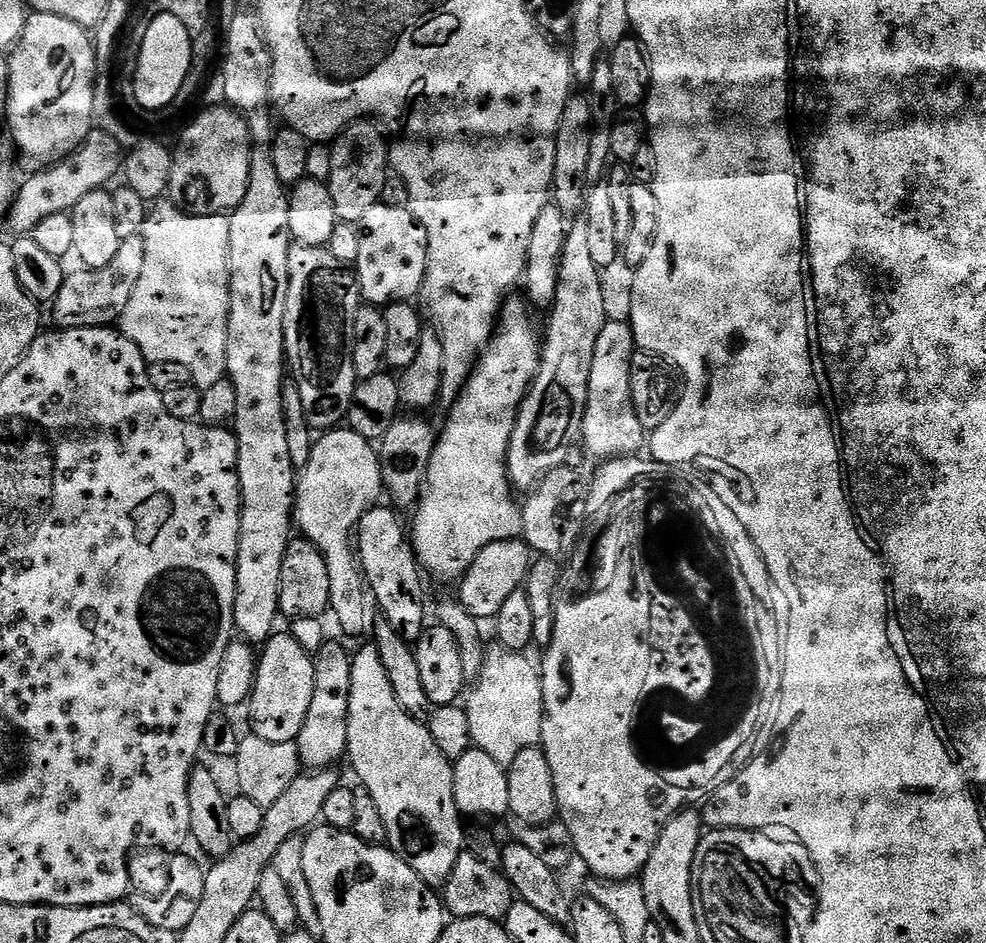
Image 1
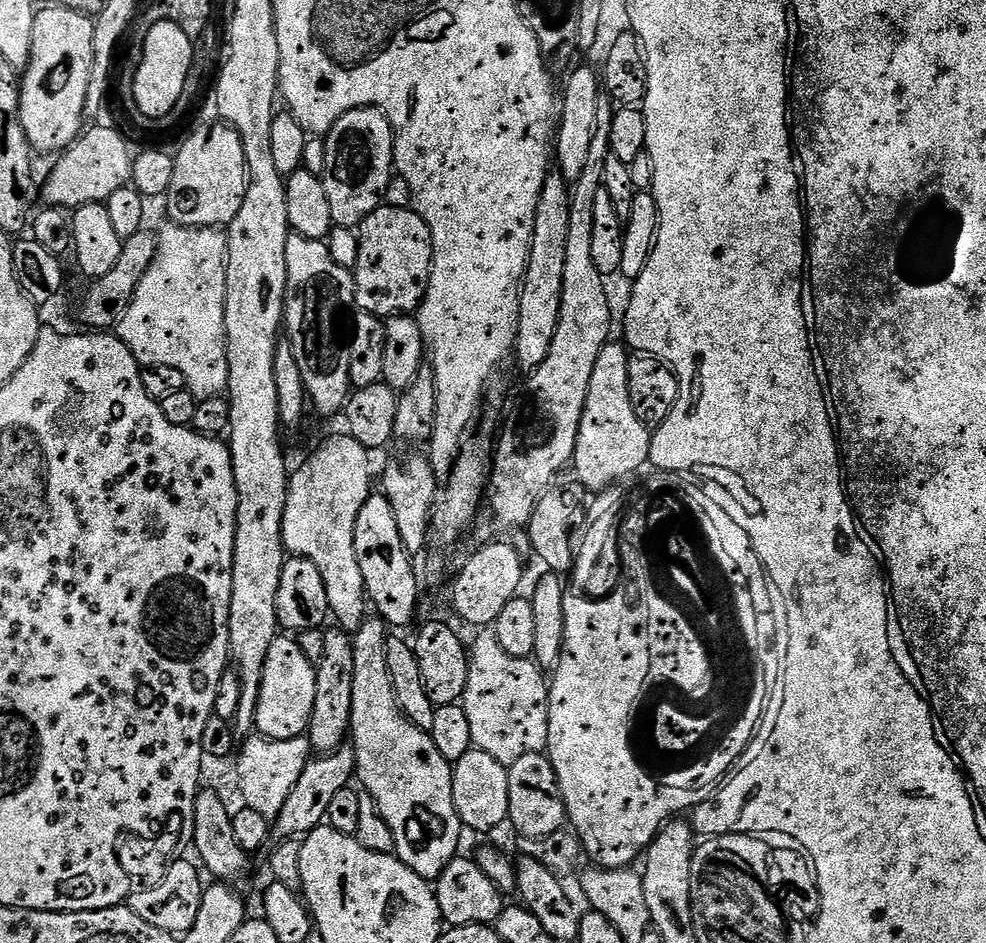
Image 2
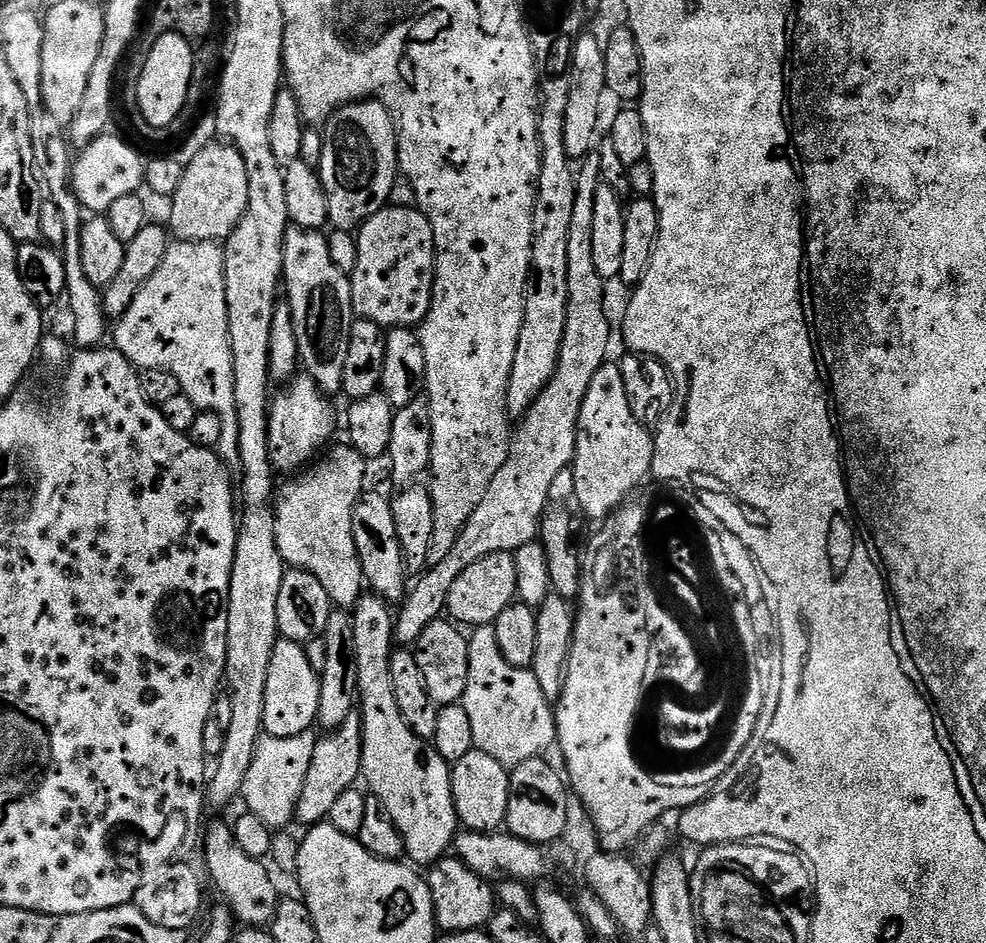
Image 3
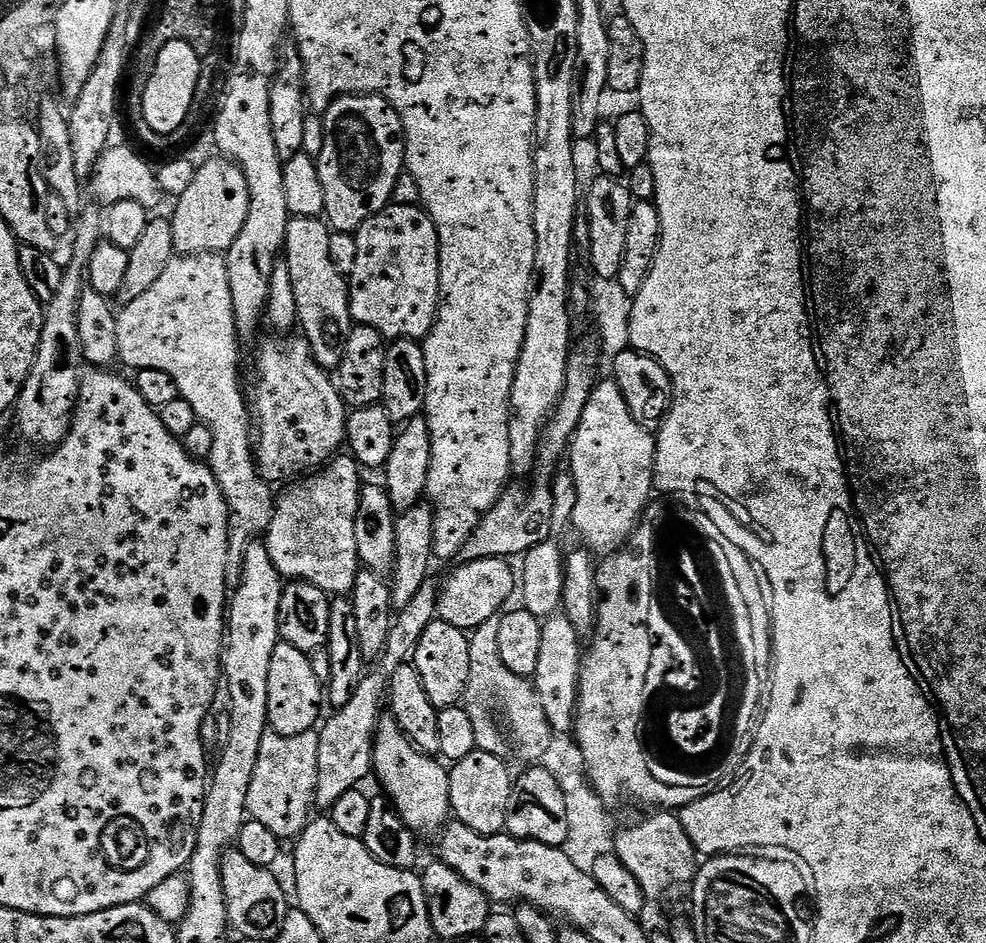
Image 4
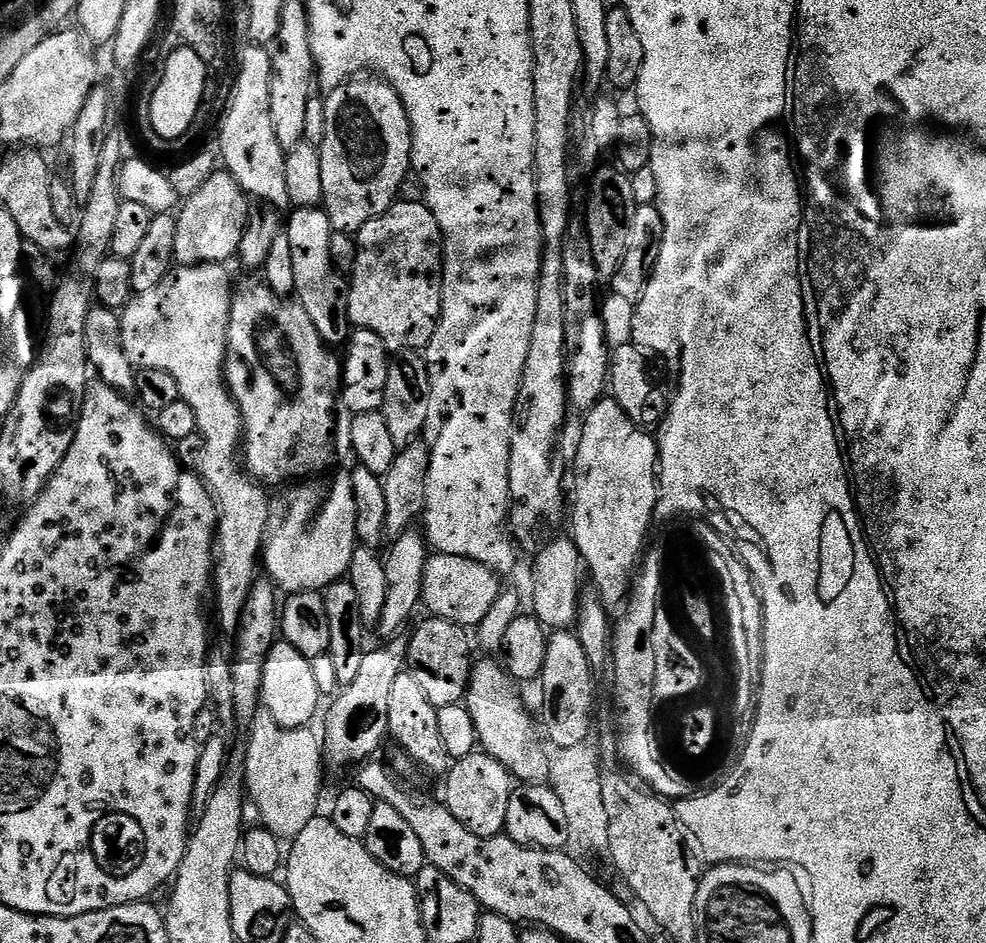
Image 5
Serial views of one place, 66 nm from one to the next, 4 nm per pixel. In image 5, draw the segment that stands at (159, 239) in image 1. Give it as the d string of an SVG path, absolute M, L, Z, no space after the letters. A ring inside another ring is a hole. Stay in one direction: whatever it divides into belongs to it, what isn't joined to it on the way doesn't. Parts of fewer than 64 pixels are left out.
M190 264L187 266L173 267L168 273L168 277L162 282L158 282L158 286L149 292L138 292L133 295L132 299L119 313L122 328L122 343L125 346L125 354L136 370L141 368L149 368L150 370L166 370L166 374L171 374L174 382L178 382L178 390L180 398L187 400L190 406L194 406L194 418L198 418L197 432L202 434L202 438L206 438L206 451L202 457L202 466L198 469L198 475L208 488L208 493L212 495L213 502L216 503L216 538L214 541L214 604L216 600L216 616L220 619L220 628L229 634L235 634L240 630L240 619L246 610L246 602L250 598L250 590L256 585L258 579L258 565L262 560L262 549L264 547L264 535L266 534L266 522L268 521L268 506L270 496L267 496L265 489L257 484L251 476L248 475L242 463L242 441L244 438L244 420L240 416L238 406L234 402L234 398L226 390L221 391L220 408L216 408L216 380L218 384L218 374L224 371L224 359L228 353L228 323L230 322L230 310L232 309L232 298L234 295L234 287L232 288L232 280L228 277L227 267L224 264Z

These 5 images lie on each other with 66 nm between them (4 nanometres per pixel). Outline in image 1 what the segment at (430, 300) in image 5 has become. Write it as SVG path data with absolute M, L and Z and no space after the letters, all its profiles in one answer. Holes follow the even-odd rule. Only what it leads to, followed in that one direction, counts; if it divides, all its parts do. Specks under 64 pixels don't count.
M379 203L370 206L370 211L360 220L358 227L360 237L354 271L360 287L361 301L377 306L415 301L424 291L428 257L426 230L418 222L418 218L414 218L407 207Z

